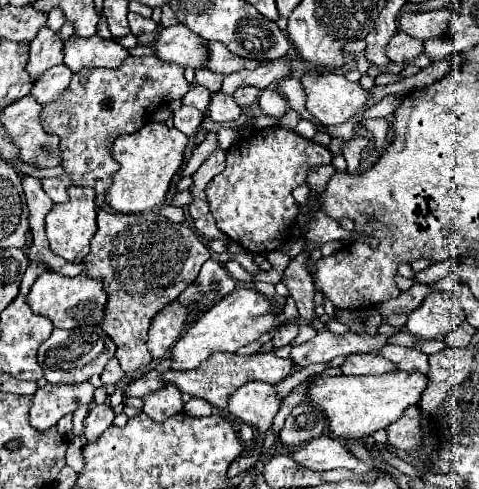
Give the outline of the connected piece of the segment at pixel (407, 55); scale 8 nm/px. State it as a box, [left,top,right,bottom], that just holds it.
[385,31,423,63]

